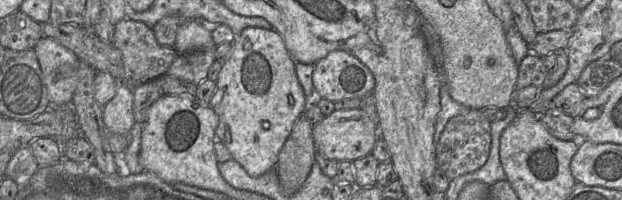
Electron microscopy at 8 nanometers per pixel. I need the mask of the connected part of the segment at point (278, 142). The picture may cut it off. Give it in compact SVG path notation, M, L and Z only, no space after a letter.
M249 27L235 38L232 51L218 74L216 90L209 102L219 119L215 138L226 146L232 159L252 178L275 168L285 141L306 110L306 97L296 76L295 64L282 36L274 28Z

